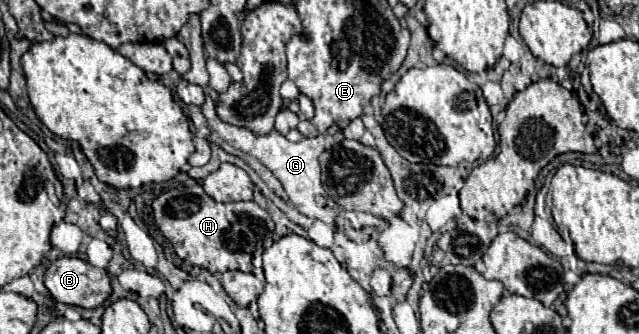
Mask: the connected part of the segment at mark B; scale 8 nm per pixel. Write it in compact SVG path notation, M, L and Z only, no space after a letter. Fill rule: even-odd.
M60 257L54 263L50 263L44 283L56 301L62 301L66 305L78 305L84 309L94 309L112 295L110 273L106 269L92 267L88 261L80 257Z

